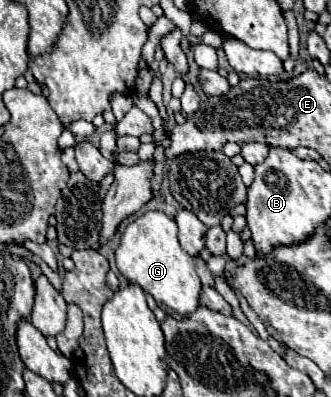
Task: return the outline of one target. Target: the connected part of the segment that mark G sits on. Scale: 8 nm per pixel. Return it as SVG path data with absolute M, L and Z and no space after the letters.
M148 211L126 227L120 247L116 249L116 267L130 283L136 283L146 293L150 293L168 317L182 321L200 305L198 297L202 283L190 255L200 255L206 243L206 231L208 227L192 211L178 211L176 221L160 211Z

